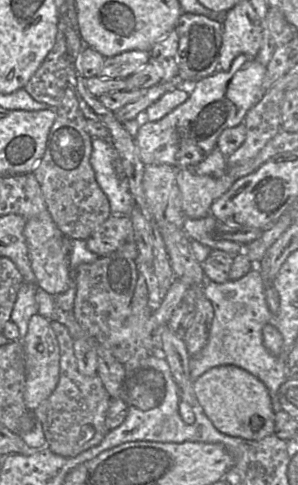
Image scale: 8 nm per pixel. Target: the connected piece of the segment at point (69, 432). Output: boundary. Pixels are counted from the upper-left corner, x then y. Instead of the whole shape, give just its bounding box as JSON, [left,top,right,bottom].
[32,322,110,457]

